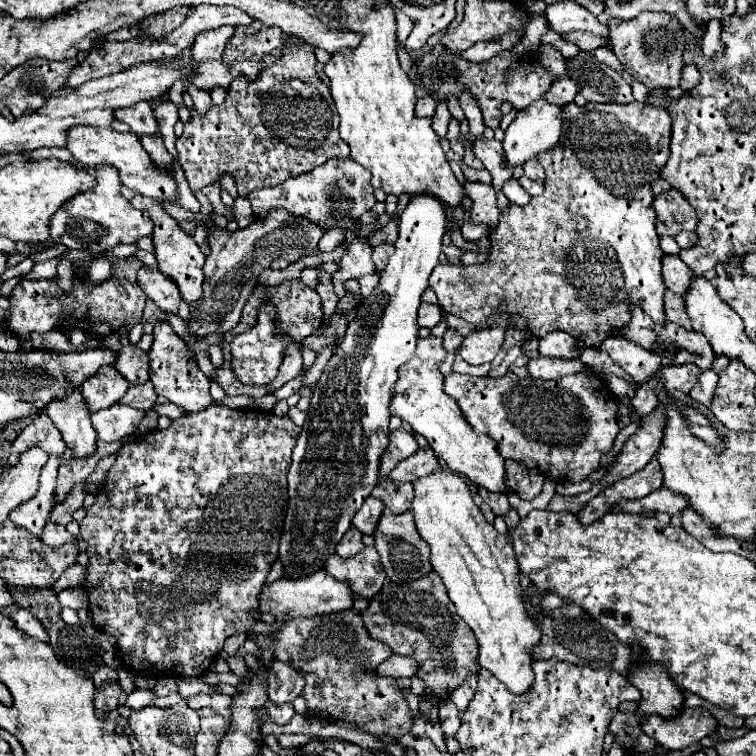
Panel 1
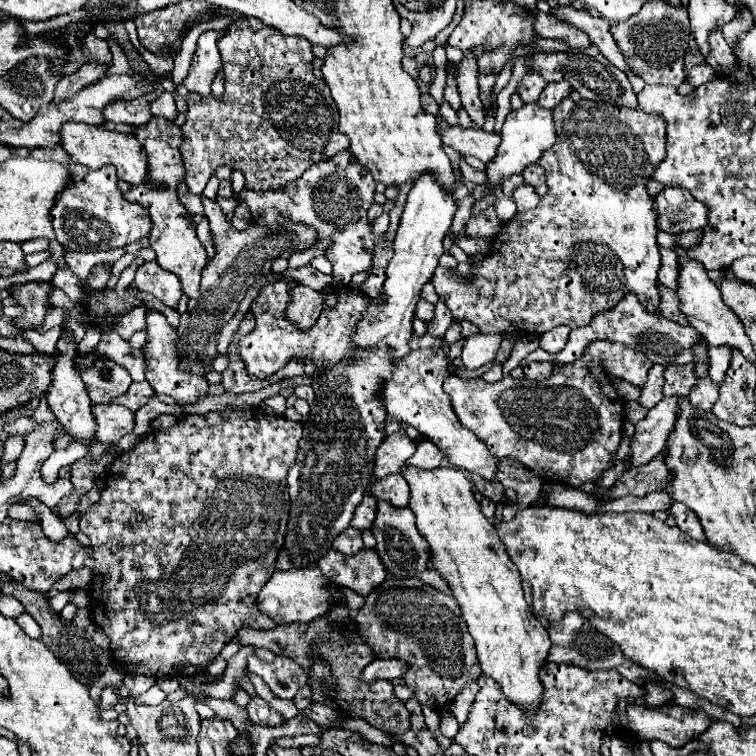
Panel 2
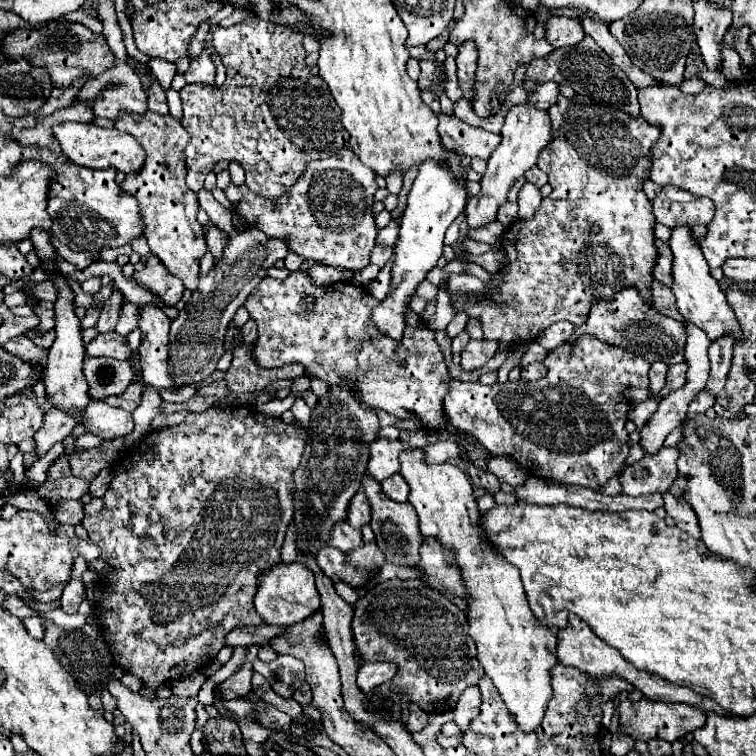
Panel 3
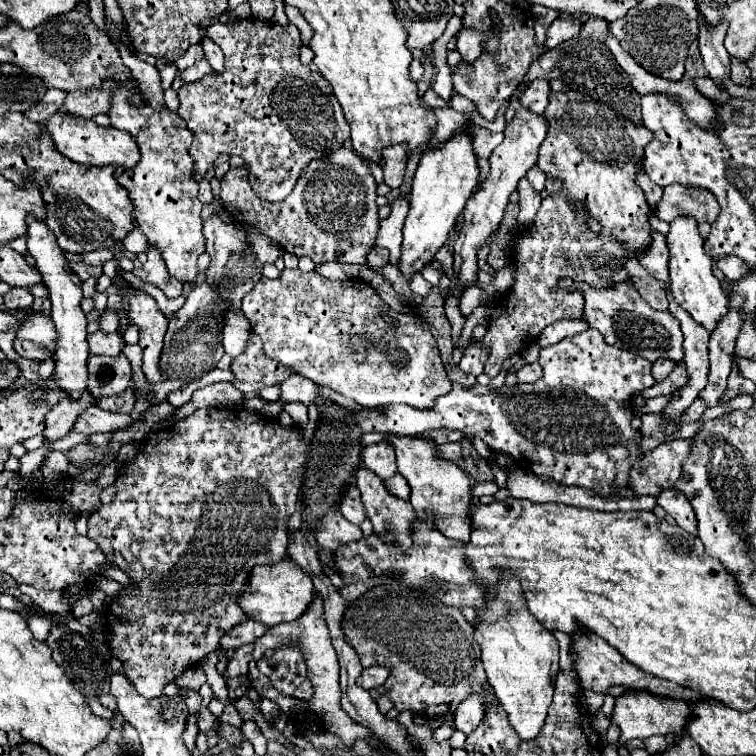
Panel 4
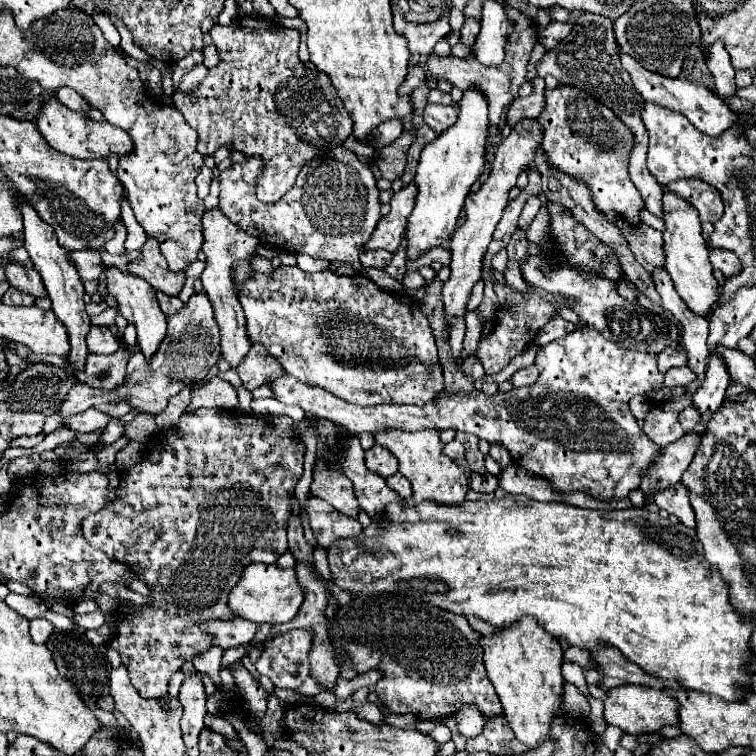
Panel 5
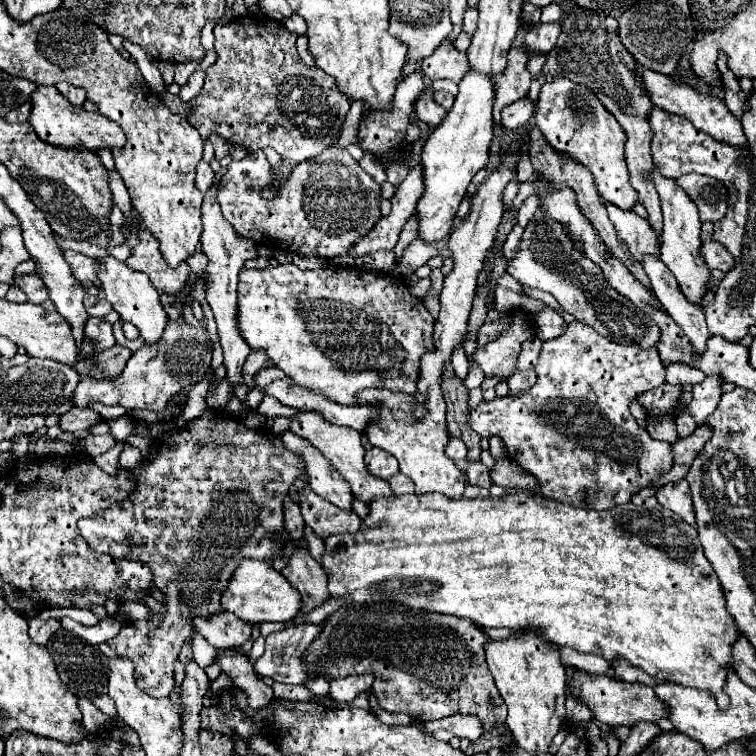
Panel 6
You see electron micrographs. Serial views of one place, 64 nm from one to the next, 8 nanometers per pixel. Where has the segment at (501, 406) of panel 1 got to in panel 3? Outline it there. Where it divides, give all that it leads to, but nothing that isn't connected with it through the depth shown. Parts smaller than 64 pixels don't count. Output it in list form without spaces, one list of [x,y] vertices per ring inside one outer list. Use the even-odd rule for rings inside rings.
[[[582,334],[574,342],[566,342],[550,350],[544,358],[544,366],[548,372],[538,382],[518,380],[484,386],[480,382],[472,384],[450,380],[450,390],[442,404],[444,418],[450,426],[476,436],[490,454],[512,456],[526,472],[538,478],[600,490],[610,478],[624,472],[624,462],[630,454],[630,434],[626,430],[630,402],[624,396],[624,390],[650,386],[650,362],[642,356],[634,356],[622,348],[610,346],[592,334]]]

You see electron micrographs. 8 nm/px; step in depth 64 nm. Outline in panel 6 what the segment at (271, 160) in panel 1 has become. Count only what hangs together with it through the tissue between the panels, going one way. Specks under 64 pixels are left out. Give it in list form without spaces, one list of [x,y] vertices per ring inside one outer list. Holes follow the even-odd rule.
[[[246,14],[240,18],[232,18],[228,24],[214,26],[214,48],[216,48],[216,62],[206,70],[206,82],[196,100],[188,104],[194,106],[190,122],[198,128],[200,136],[208,140],[212,132],[220,134],[224,140],[242,144],[248,150],[260,148],[274,148],[282,156],[282,166],[276,168],[280,176],[288,176],[292,168],[306,158],[318,156],[326,150],[332,138],[338,136],[338,128],[346,112],[350,110],[350,100],[342,94],[336,86],[332,76],[324,74],[318,66],[306,66],[296,52],[296,38],[298,34],[288,32],[282,24],[274,22],[262,14]]]

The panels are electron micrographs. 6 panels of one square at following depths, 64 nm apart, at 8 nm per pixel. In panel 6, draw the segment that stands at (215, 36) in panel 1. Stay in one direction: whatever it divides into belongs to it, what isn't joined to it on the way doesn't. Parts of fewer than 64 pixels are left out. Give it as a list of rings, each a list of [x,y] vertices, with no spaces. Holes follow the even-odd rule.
[[[196,70],[190,76],[190,80],[180,88],[180,98],[186,100],[186,102],[196,98],[200,94],[200,90],[202,90],[202,84],[204,84],[204,70]]]

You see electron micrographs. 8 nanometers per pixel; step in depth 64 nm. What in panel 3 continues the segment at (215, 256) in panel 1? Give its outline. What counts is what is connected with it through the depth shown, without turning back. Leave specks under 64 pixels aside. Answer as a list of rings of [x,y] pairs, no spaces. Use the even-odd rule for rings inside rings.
[[[202,188],[198,192],[198,202],[200,208],[206,210],[206,214],[210,216],[210,222],[218,224],[220,228],[224,228],[224,232],[230,234],[230,244],[224,250],[224,258],[216,262],[216,266],[204,278],[200,278],[198,290],[194,294],[202,296],[190,298],[190,302],[178,314],[178,318],[172,320],[168,336],[168,368],[176,384],[200,382],[216,370],[216,364],[224,354],[224,332],[232,322],[234,312],[244,304],[248,294],[260,284],[262,272],[266,272],[270,266],[276,264],[276,260],[282,260],[288,254],[284,240],[268,238],[260,230],[248,228],[238,234],[232,226],[232,212],[224,206],[218,206],[210,190]]]

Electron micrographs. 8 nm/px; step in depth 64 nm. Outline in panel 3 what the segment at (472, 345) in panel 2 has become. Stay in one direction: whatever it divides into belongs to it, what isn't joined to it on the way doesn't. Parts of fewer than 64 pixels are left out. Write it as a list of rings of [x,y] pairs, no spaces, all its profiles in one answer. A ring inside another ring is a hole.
[[[486,338],[482,340],[470,340],[462,350],[462,362],[460,366],[468,372],[480,370],[494,354],[496,354],[496,342],[490,342]]]

